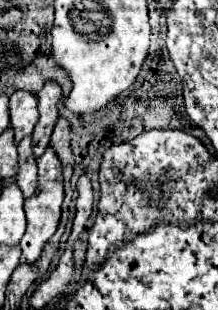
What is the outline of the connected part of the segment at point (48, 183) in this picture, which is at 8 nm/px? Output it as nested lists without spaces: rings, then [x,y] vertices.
[[[49,146],[45,150],[45,154],[37,160],[39,164],[39,184],[33,196],[29,196],[25,200],[25,212],[27,212],[27,232],[21,238],[21,262],[23,264],[33,264],[33,260],[37,260],[43,252],[43,246],[47,244],[47,240],[55,234],[57,224],[59,224],[59,216],[61,216],[61,202],[63,202],[63,174],[61,174],[61,160],[55,154],[55,150]]]

